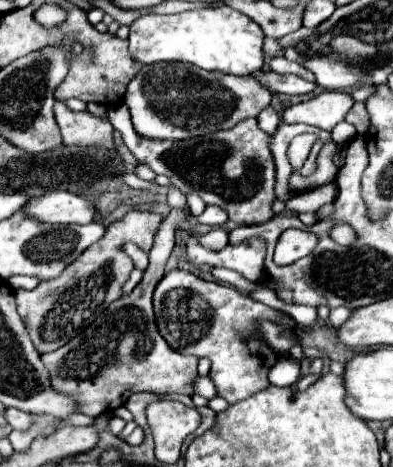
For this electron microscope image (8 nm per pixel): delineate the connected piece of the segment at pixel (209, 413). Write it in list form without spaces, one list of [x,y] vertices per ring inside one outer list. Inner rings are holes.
[[[202,407],[202,409],[200,409],[200,415],[202,415],[202,425],[200,425],[198,431],[194,433],[194,437],[204,435],[204,433],[206,433],[208,429],[212,429],[214,423],[216,423],[216,413],[214,413],[210,407]]]

